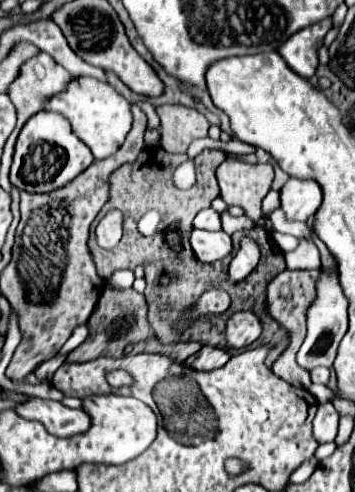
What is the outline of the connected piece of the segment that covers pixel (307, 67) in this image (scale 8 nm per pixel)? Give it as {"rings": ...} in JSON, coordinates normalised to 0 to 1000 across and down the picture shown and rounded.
{"rings":[[[910,39],[904,47],[870,51],[865,59],[848,59],[842,67],[820,71],[792,96],[786,112],[803,120],[803,128],[848,157],[870,161],[887,152],[893,140],[893,100],[910,91],[915,67],[932,59],[932,39]]]}

